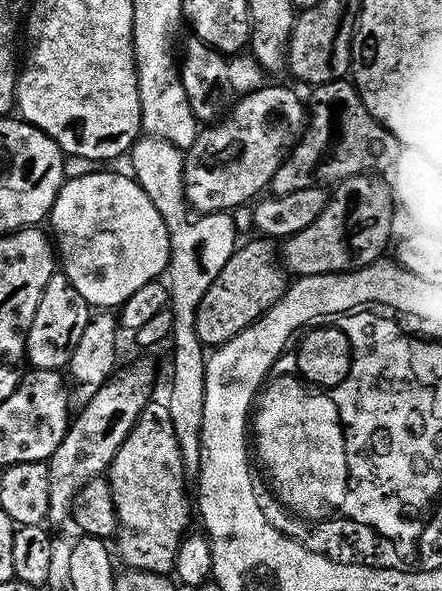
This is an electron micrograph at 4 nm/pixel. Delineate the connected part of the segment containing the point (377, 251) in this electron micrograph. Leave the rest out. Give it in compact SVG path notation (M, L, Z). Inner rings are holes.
M367 174L339 180L333 188L316 222L304 226L294 236L285 237L283 244L286 245L281 245L281 263L295 277L351 272L375 263L385 253L382 251L390 240L390 223L396 213L389 183L377 175Z

